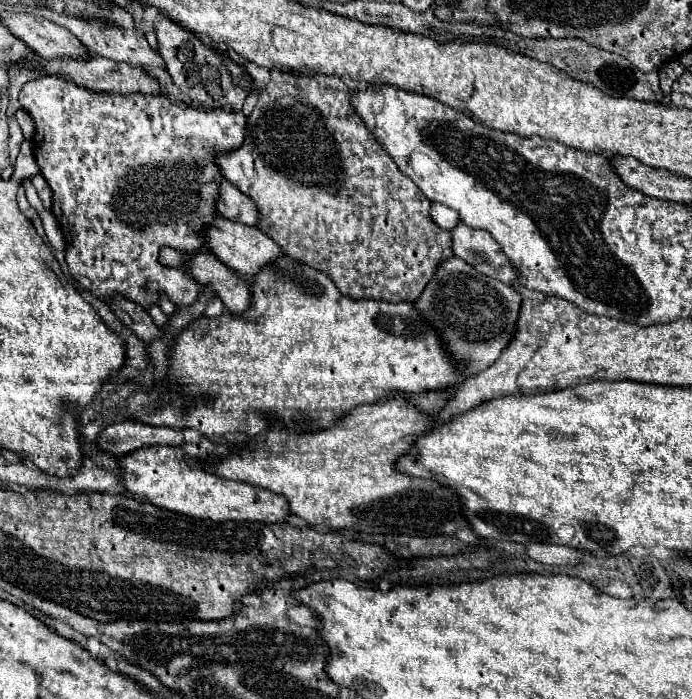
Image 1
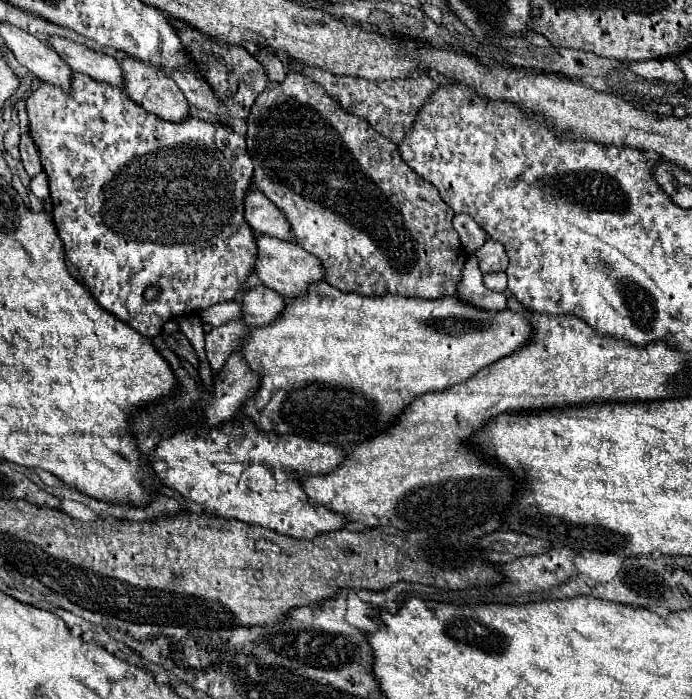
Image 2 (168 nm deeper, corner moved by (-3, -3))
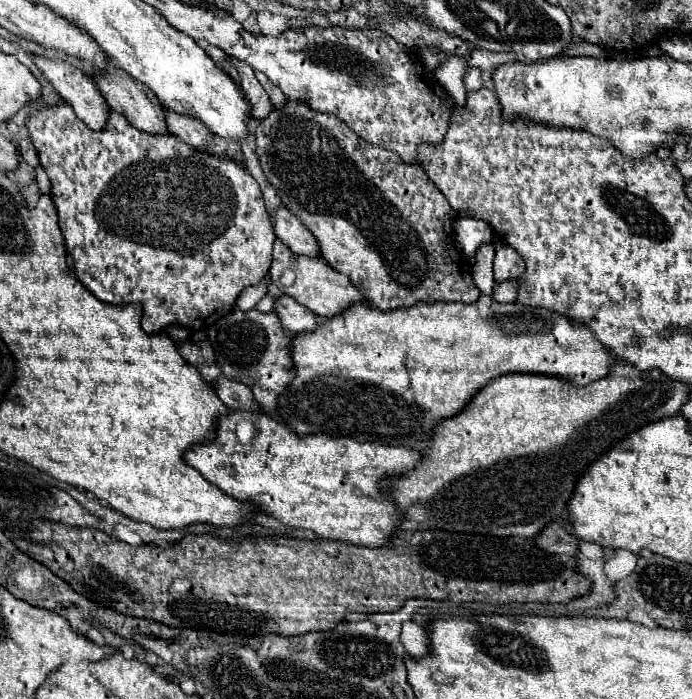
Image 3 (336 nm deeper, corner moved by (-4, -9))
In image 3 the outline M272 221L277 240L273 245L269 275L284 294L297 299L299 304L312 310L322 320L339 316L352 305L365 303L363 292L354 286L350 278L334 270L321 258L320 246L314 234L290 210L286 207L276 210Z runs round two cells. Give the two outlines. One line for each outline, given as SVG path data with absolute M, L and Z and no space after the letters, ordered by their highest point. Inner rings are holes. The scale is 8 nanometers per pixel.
M286 207L276 210L272 221L277 240L284 242L294 254L321 257L314 234Z
M280 240L273 245L273 258L269 269L271 281L282 290L284 294L297 299L299 304L312 310L321 319L334 318L345 312L348 307L365 303L363 292L354 286L346 274L334 270L321 257L308 257L297 255Z

